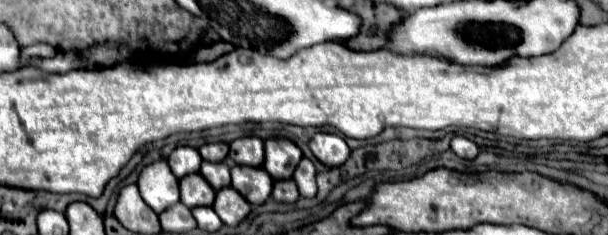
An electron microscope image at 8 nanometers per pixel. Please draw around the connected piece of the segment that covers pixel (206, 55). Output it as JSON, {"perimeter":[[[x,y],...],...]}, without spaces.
{"perimeter":[[[225,41],[209,43],[209,45],[201,47],[201,49],[193,55],[193,59],[189,59],[189,61],[199,61],[199,63],[201,63],[201,61],[213,61],[213,59],[229,53],[231,49],[233,49],[233,45],[229,45],[229,43],[225,43]]]}

